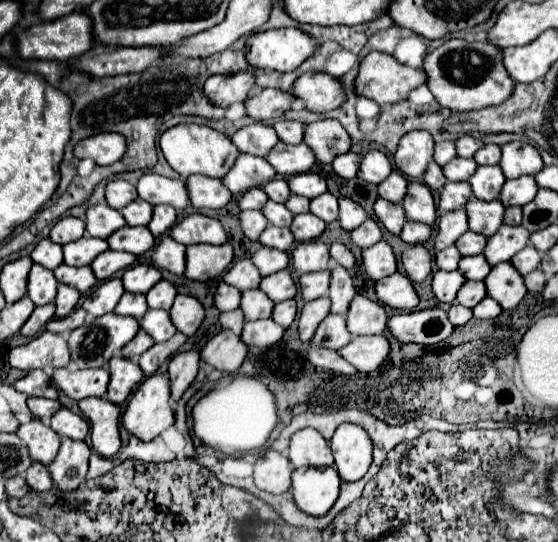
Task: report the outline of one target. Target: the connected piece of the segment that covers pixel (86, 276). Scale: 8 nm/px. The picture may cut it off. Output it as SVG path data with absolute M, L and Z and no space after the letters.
M62 264L62 266L58 266L58 268L54 270L54 276L56 276L58 282L68 284L68 286L80 290L80 294L86 294L86 292L92 290L92 288L96 286L96 282L98 282L96 276L92 274L90 266L84 266L84 268L72 268L72 266Z

